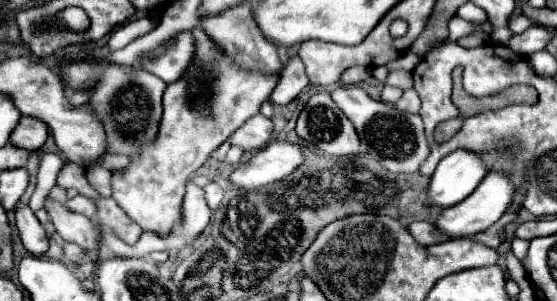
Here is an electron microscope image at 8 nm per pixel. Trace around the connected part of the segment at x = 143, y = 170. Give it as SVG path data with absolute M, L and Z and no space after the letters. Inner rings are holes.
M194 29L192 33L196 37L198 57L178 83L168 85L158 135L130 155L130 165L124 171L112 173L114 201L144 231L156 231L158 235L168 235L170 227L178 223L182 195L190 175L202 167L206 157L242 127L250 115L258 113L278 81L276 75L238 69L232 59L206 39L202 29Z

